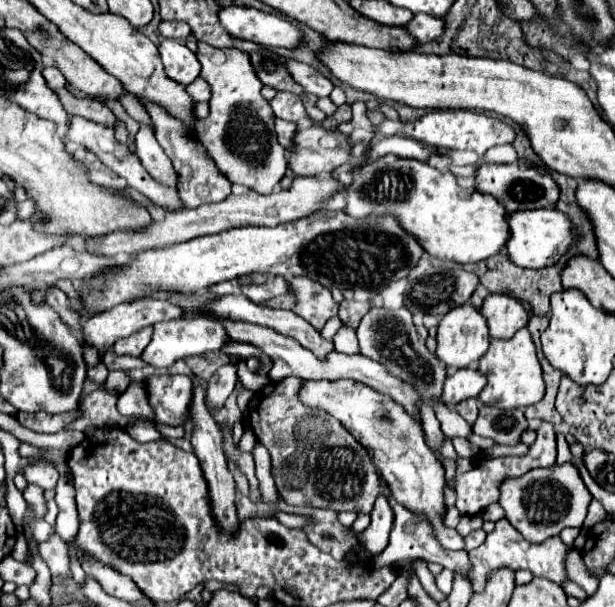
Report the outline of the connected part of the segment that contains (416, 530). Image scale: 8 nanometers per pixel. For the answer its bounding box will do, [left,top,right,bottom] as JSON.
[372,482,472,578]

